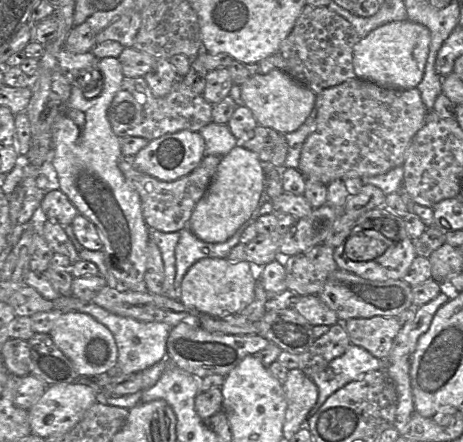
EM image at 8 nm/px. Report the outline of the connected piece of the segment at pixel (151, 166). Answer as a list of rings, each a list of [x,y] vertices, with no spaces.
[[[182,130],[166,134],[141,149],[134,157],[135,167],[157,180],[172,182],[190,174],[202,161],[205,153],[205,141],[199,132]]]

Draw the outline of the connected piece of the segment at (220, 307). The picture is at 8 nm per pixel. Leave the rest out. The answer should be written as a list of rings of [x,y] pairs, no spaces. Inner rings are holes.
[[[206,258],[195,263],[181,284],[179,301],[188,308],[215,318],[239,315],[255,298],[257,268],[248,261],[232,262],[226,259]]]

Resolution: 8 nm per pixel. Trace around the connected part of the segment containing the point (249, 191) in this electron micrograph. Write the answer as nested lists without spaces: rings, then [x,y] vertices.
[[[241,145],[235,146],[221,158],[188,223],[188,228],[198,239],[207,243],[223,243],[252,217],[265,190],[264,164],[267,163],[263,163],[255,152]]]

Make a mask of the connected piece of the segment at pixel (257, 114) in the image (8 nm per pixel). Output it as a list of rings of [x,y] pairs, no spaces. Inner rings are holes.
[[[278,68],[266,74],[251,76],[240,85],[240,89],[243,104],[251,110],[258,125],[272,128],[282,134],[296,131],[315,106],[316,94]]]

